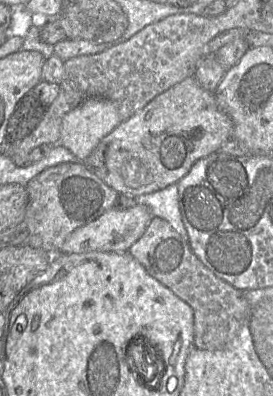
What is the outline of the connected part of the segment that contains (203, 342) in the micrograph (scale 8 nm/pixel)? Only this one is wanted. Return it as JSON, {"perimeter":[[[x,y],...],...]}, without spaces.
{"perimeter":[[[153,217],[144,234],[127,251],[145,270],[193,310],[194,347],[223,349],[238,334],[247,312],[244,291],[218,278],[194,254],[188,241],[164,219]]]}

